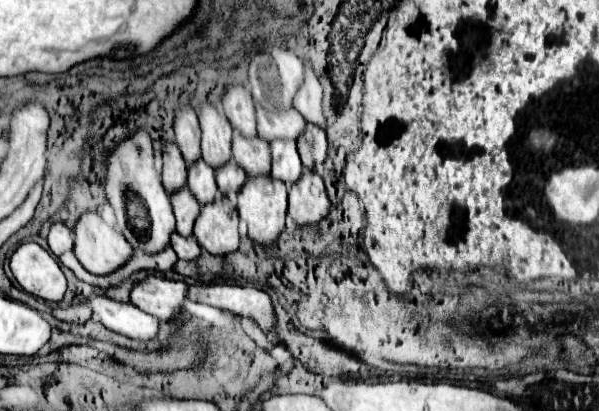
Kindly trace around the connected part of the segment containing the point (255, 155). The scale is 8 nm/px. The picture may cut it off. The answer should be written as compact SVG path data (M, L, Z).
M233 134L233 158L247 176L269 176L271 172L271 148L265 140L245 140L243 136Z

